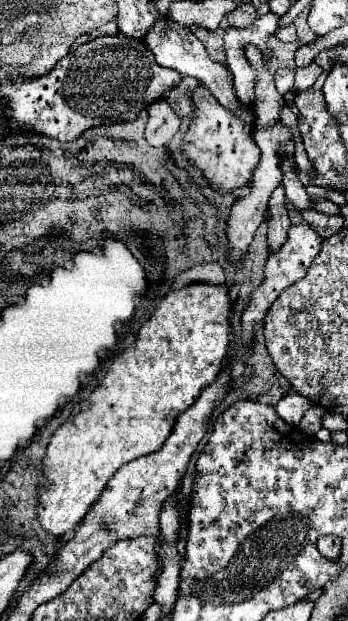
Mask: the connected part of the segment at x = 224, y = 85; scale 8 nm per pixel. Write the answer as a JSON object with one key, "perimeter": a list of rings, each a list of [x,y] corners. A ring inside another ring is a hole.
{"perimeter":[[[159,18],[159,20],[155,22],[155,26],[151,28],[151,32],[145,36],[145,44],[147,44],[147,46],[151,48],[151,52],[155,54],[155,60],[159,62],[159,66],[165,66],[165,68],[177,70],[179,74],[187,74],[187,76],[197,78],[199,82],[203,82],[203,84],[213,92],[213,96],[215,96],[225,108],[237,112],[237,110],[239,110],[239,100],[237,100],[237,96],[235,96],[231,72],[229,72],[223,64],[219,64],[219,62],[215,62],[215,60],[211,60],[211,58],[207,56],[205,46],[193,36],[191,30],[181,28],[181,34],[175,34],[177,30],[179,30],[177,24],[169,24],[169,22],[165,22],[163,18]]]}

